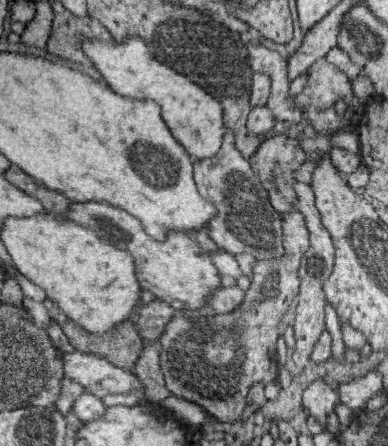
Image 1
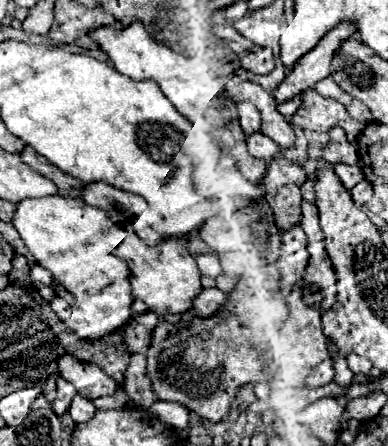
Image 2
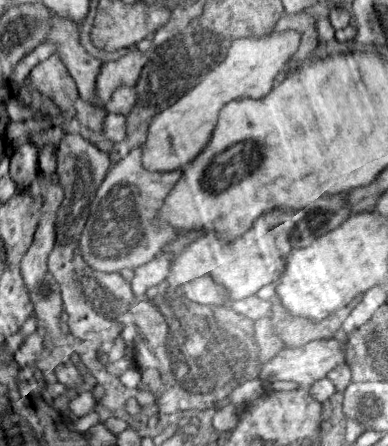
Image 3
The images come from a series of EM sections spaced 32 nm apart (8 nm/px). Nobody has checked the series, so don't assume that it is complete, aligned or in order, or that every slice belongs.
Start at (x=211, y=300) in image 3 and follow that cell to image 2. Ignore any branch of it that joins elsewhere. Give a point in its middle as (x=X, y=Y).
(x=209, y=301)

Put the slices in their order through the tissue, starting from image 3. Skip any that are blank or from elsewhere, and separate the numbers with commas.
3, 1, 2

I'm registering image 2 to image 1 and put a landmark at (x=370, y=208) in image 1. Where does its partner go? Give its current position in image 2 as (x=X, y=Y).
(x=374, y=229)

